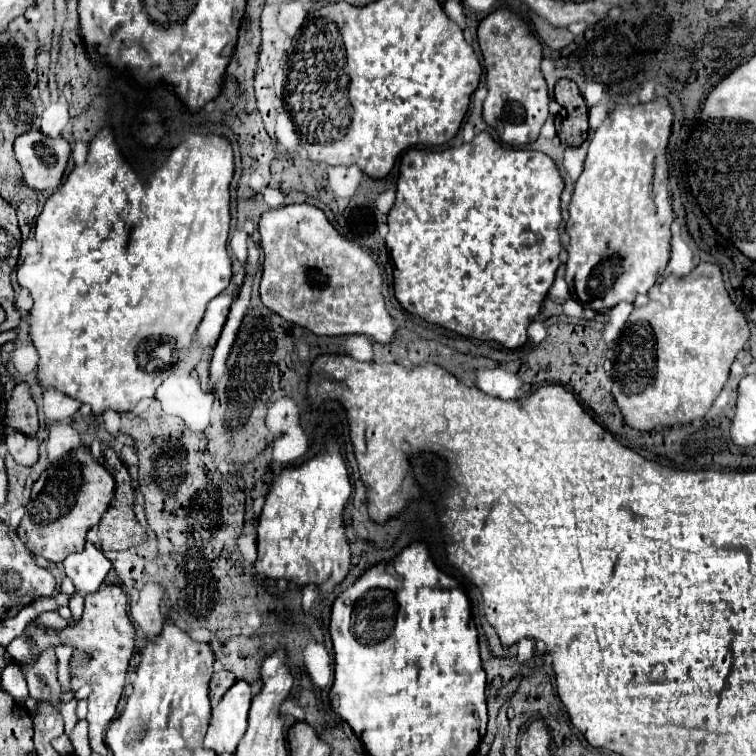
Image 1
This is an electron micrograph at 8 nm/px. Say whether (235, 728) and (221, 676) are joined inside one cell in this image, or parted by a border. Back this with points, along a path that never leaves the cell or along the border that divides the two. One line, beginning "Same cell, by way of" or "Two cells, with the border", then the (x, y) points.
Two cells, with the border (212, 707), (216, 706), (222, 700), (222, 697), (225, 696), (225, 694), (229, 692), (231, 688), (233, 688), (237, 680)

